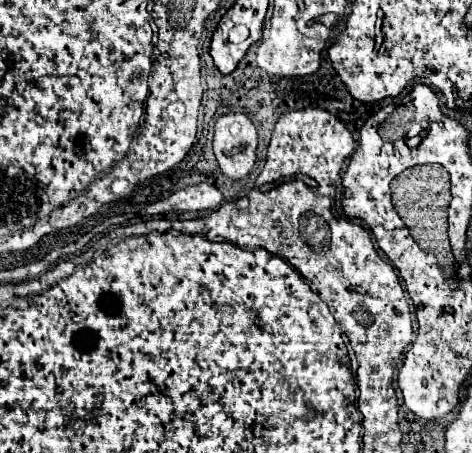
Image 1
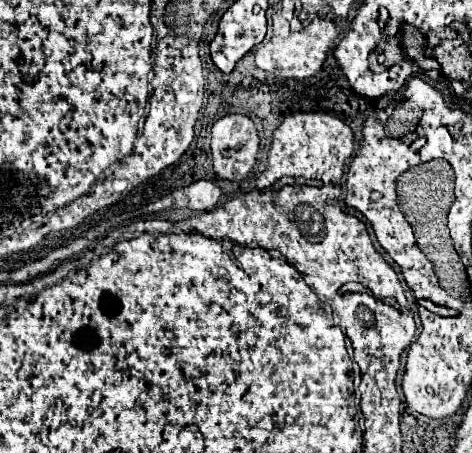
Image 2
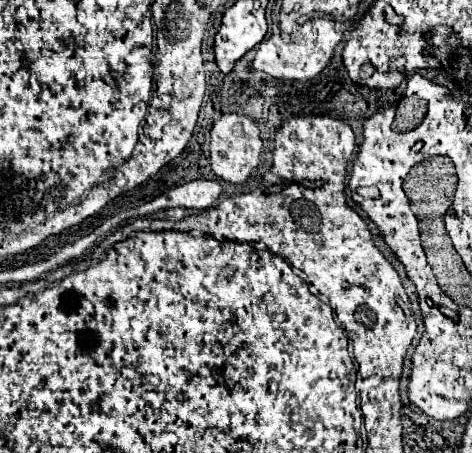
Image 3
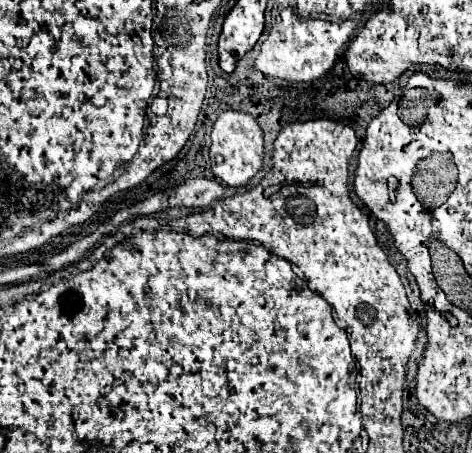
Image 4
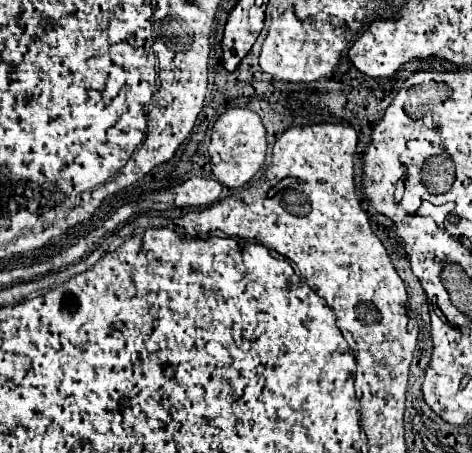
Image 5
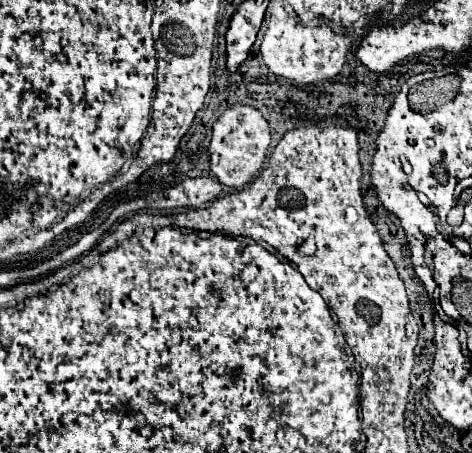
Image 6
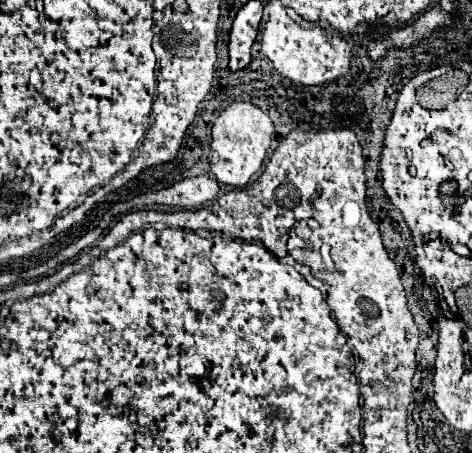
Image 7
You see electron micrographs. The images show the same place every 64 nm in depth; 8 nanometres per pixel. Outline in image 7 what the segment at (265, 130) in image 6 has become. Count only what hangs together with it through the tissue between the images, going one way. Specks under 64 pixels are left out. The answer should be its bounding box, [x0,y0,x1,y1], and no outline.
[210,102,274,188]

